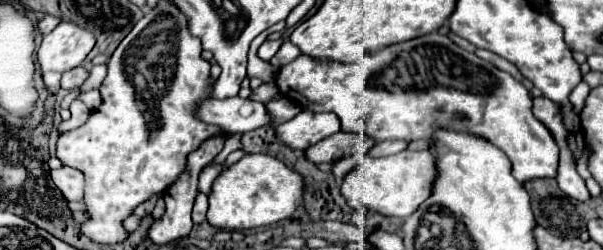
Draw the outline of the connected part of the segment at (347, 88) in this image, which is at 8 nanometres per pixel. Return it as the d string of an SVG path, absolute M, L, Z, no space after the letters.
M437 32L419 36L415 40L399 42L395 46L387 46L371 56L361 58L355 64L337 64L337 62L317 62L305 54L301 54L291 64L283 66L277 74L277 86L283 96L295 100L301 110L309 112L333 112L341 120L343 132L359 132L369 136L375 142L383 140L421 140L435 132L439 126L449 126L459 130L459 122L455 124L455 116L459 110L467 116L467 130L487 138L497 148L501 148L511 164L513 176L525 184L535 178L555 178L557 162L559 162L559 146L551 136L551 130L541 124L531 112L531 94L529 90L517 82L511 74L495 68L493 64L477 58L475 54L459 48L447 36Z

